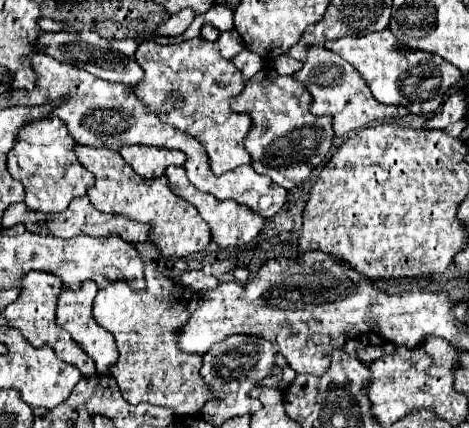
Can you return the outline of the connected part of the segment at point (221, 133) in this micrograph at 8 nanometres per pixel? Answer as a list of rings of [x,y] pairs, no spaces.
[[[201,37],[179,45],[157,45],[153,41],[145,41],[135,51],[135,61],[145,71],[143,79],[133,85],[137,99],[161,121],[195,137],[205,147],[209,167],[215,175],[249,163],[243,137],[249,129],[251,117],[245,113],[235,113],[229,107],[231,97],[241,93],[245,81],[233,61],[219,55],[215,43]]]

